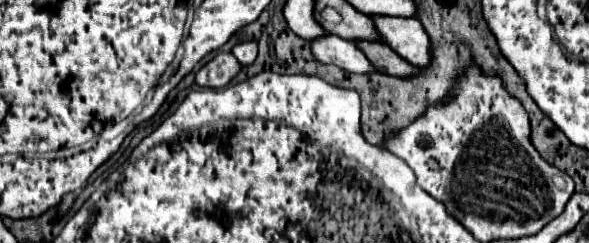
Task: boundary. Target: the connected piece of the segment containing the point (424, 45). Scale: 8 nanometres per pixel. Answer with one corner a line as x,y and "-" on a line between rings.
372,17
384,43
390,45
400,57
416,67
432,63
432,43
418,19
404,17

